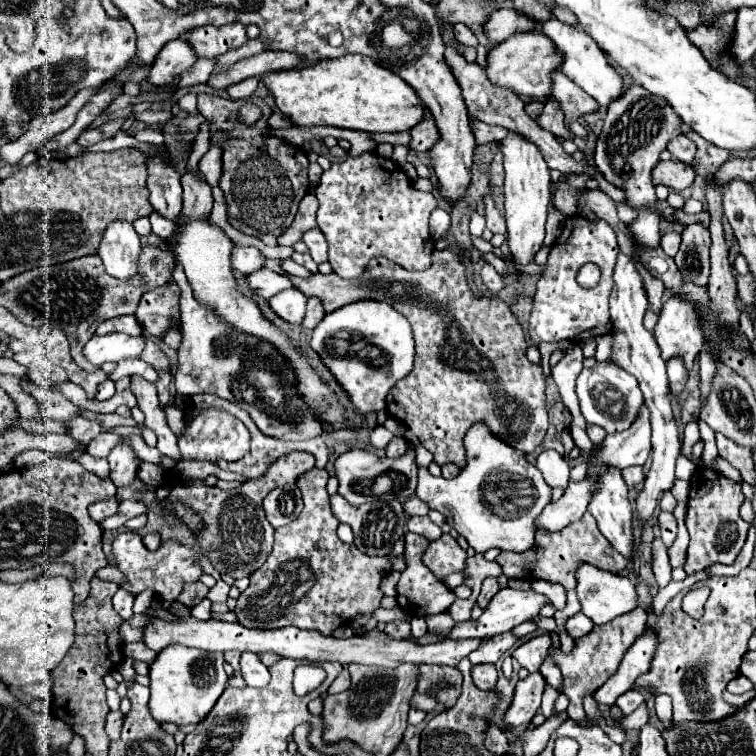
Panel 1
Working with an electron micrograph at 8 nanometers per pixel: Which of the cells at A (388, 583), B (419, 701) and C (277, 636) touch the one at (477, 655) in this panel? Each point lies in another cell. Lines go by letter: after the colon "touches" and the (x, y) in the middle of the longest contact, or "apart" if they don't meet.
A: apart
B: apart
C: touches (474, 649)

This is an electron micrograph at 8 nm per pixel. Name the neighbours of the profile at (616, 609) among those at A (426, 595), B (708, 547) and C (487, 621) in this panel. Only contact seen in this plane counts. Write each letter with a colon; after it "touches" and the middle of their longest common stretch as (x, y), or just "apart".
A: apart
B: apart
C: apart

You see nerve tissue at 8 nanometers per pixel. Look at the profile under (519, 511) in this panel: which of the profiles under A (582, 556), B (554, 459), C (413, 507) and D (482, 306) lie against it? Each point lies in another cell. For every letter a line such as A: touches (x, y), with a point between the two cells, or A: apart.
A: touches (523, 551)
B: touches (543, 477)
C: touches (423, 501)
D: touches (492, 435)

